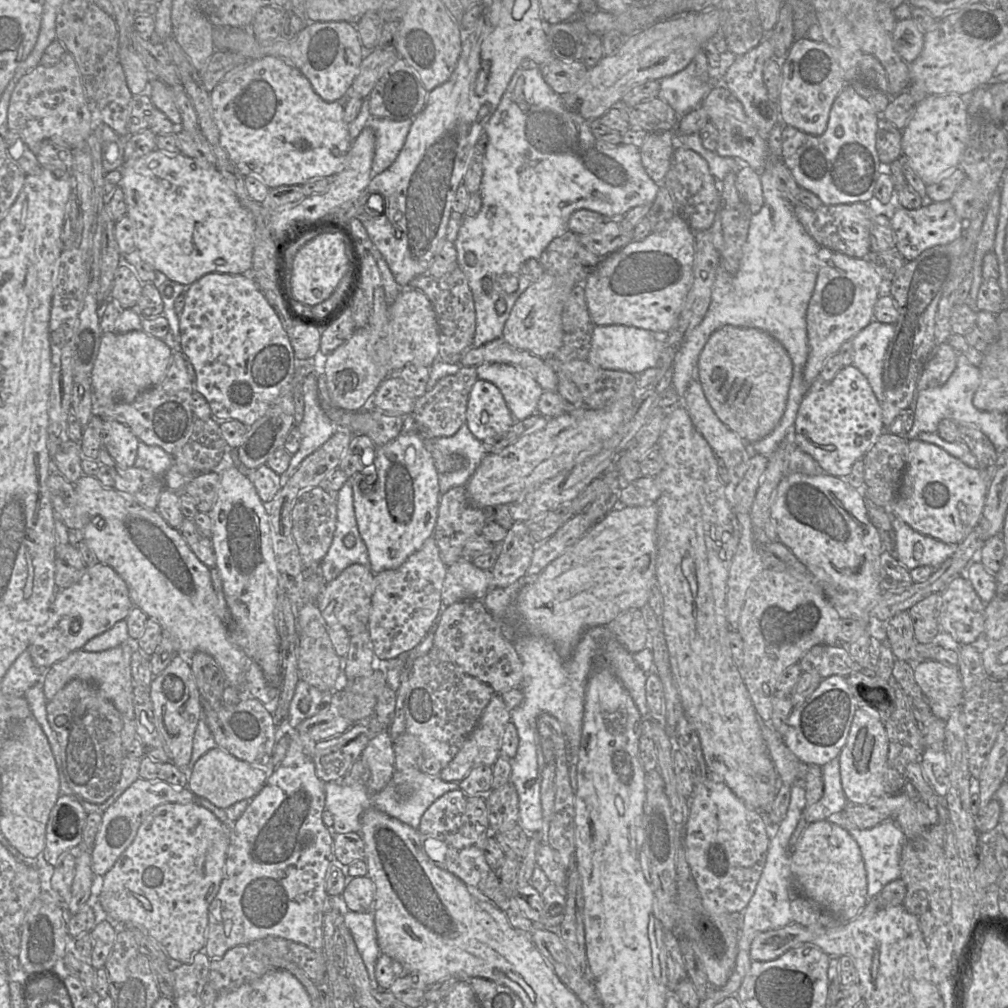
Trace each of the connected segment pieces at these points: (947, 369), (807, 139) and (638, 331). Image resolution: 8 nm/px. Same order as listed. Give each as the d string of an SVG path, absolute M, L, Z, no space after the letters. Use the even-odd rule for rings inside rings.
M949 344L938 345L917 384L917 392L944 385L957 367L957 351Z
M847 84L831 107L828 125L822 135L813 136L790 126L783 128L781 159L797 184L819 197L824 205L868 203L874 198L874 189L879 175L884 172L884 165L880 162L876 149L880 117L882 116L875 111L873 105ZM837 128L842 128L844 131L840 138L835 135Z
M620 324L595 325L592 333L588 360L593 365L603 369L621 370L638 375L648 368L657 367L659 364L659 336L664 335L656 335L649 330L633 326Z

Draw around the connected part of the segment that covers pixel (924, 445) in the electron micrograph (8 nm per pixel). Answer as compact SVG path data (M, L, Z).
M919 439L908 440L908 456L902 483L891 512L917 532L945 543L961 543L979 524L987 498L990 481L979 468L967 466L943 448Z

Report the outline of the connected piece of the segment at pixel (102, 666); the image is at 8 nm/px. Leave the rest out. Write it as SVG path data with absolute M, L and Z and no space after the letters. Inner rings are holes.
M128 640L127 642L121 644L120 646L101 652L88 652L85 651L84 649L74 651L71 654L69 654L66 658L56 662L49 669L47 669L45 671L45 677L44 677L44 694L48 702L52 700L54 696L62 688L65 687L66 684L68 684L70 681L74 679L80 679L85 682L90 682L94 686L96 686L96 688L100 691L100 693L107 700L109 700L121 714L121 718L123 720L122 742L125 750L125 756L126 756L126 750L132 744L133 740L137 738L134 703L133 703L134 681L131 673L131 657L134 652L134 644L135 644L134 640Z

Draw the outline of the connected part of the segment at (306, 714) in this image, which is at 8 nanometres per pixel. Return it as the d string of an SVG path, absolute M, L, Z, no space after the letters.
M299 679L289 708L290 728L296 729L305 719L315 715L319 711L319 705L327 701L328 694Z

